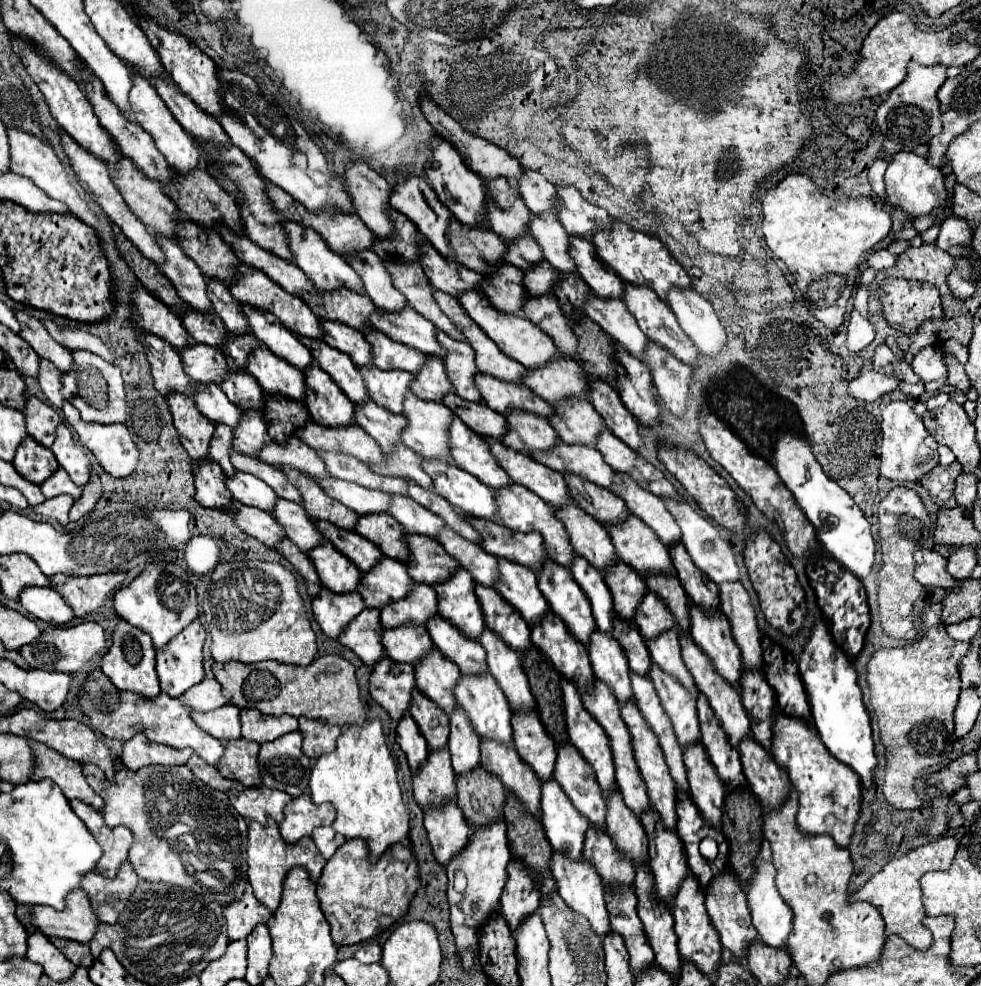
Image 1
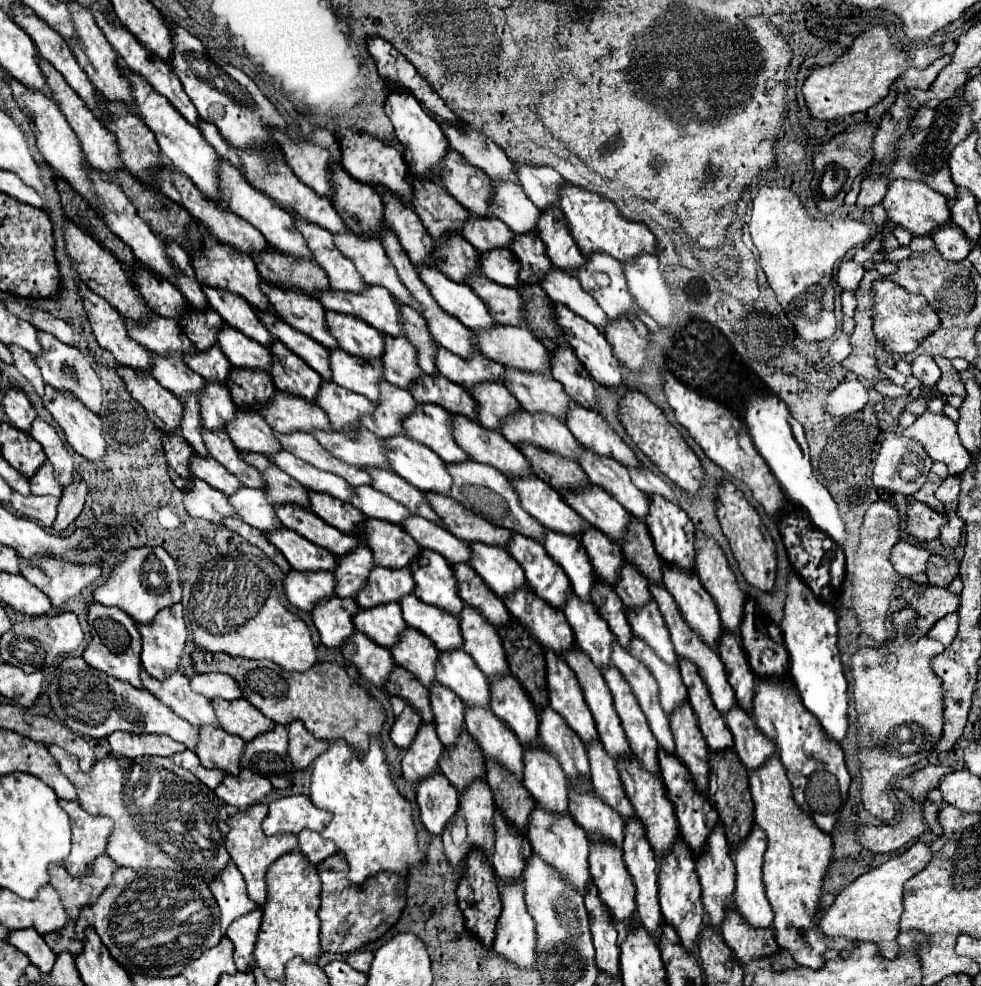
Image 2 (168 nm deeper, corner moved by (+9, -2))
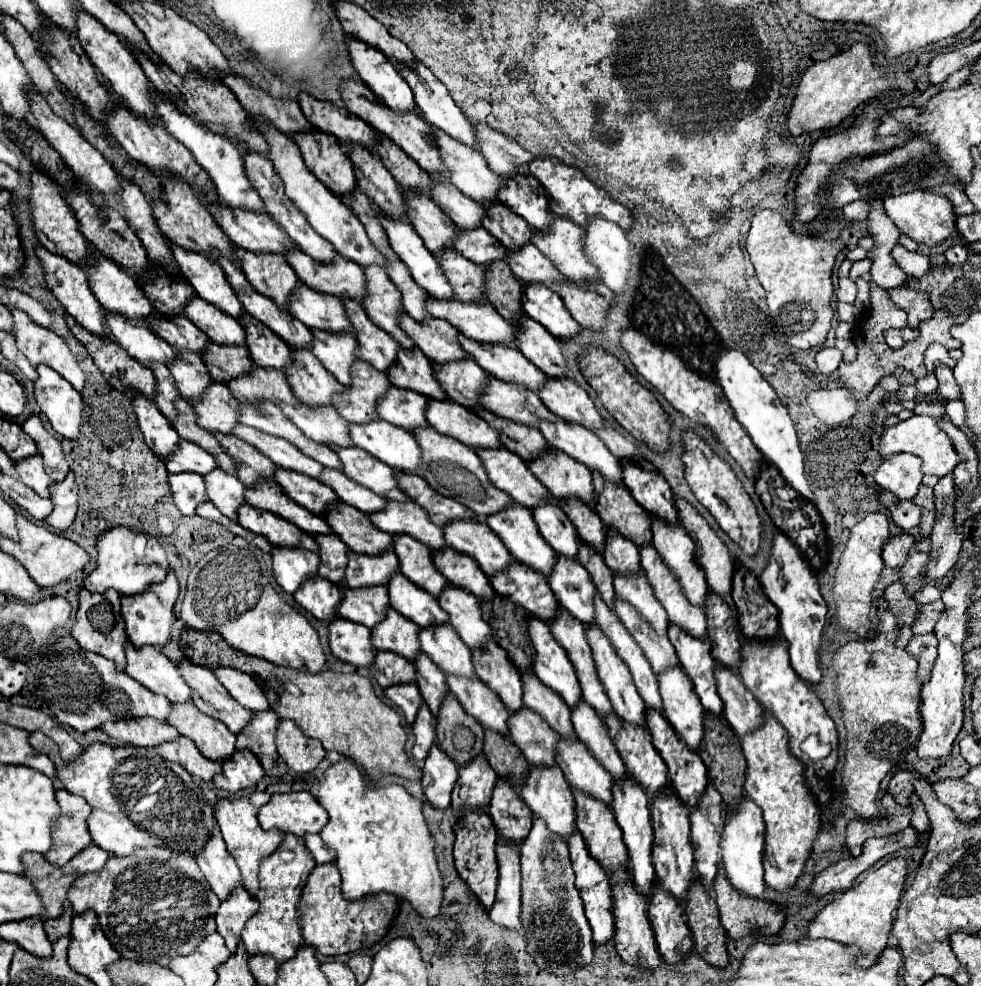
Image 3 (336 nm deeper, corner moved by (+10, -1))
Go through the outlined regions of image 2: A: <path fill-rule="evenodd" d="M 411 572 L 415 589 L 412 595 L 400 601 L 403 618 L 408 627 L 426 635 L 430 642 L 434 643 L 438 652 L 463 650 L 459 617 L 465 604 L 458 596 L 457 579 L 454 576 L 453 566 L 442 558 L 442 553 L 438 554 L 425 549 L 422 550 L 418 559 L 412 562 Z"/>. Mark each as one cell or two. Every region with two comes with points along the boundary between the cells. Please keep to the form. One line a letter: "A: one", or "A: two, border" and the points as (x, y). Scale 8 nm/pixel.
A: two, border (412, 594), (424, 602), (446, 610), (458, 618)

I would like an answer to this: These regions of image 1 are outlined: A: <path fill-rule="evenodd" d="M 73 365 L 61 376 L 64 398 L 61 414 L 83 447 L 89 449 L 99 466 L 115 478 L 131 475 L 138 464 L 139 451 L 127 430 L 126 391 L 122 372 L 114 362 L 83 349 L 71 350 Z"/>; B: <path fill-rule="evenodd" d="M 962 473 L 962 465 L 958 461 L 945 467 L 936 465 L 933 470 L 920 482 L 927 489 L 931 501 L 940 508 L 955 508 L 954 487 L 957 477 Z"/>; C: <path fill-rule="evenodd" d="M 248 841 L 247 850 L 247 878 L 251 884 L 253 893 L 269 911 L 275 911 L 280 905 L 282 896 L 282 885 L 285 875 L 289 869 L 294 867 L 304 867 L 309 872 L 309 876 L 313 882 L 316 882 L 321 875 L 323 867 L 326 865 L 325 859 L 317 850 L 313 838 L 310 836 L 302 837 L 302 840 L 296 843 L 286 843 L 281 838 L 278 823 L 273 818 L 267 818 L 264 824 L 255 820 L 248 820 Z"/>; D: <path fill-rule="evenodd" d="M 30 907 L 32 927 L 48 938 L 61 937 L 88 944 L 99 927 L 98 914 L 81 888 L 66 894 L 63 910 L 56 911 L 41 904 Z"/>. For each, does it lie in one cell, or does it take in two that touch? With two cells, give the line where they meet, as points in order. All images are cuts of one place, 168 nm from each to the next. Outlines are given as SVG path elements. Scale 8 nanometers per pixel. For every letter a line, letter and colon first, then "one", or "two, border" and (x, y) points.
A: two, border (64, 400), (68, 400), (85, 420), (102, 423), (120, 422), (123, 424)
B: one
C: one
D: one

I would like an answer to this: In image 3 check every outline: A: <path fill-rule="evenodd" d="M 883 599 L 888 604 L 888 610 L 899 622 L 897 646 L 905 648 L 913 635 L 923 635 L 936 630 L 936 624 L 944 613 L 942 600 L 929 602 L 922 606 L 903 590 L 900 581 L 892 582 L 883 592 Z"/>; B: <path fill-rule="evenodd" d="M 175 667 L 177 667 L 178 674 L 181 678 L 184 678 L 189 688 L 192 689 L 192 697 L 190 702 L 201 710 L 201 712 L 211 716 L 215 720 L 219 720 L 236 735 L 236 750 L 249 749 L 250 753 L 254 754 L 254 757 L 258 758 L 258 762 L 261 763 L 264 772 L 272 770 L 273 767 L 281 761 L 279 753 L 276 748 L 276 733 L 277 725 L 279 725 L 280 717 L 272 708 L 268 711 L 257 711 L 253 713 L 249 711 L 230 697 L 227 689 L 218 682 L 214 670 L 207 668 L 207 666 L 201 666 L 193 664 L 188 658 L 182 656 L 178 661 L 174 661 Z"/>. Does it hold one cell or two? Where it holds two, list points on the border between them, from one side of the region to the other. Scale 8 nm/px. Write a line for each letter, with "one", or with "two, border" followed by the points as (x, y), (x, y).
A: two, border (919, 604), (910, 627), (913, 634)
B: two, border (254, 713), (247, 724), (235, 734)

